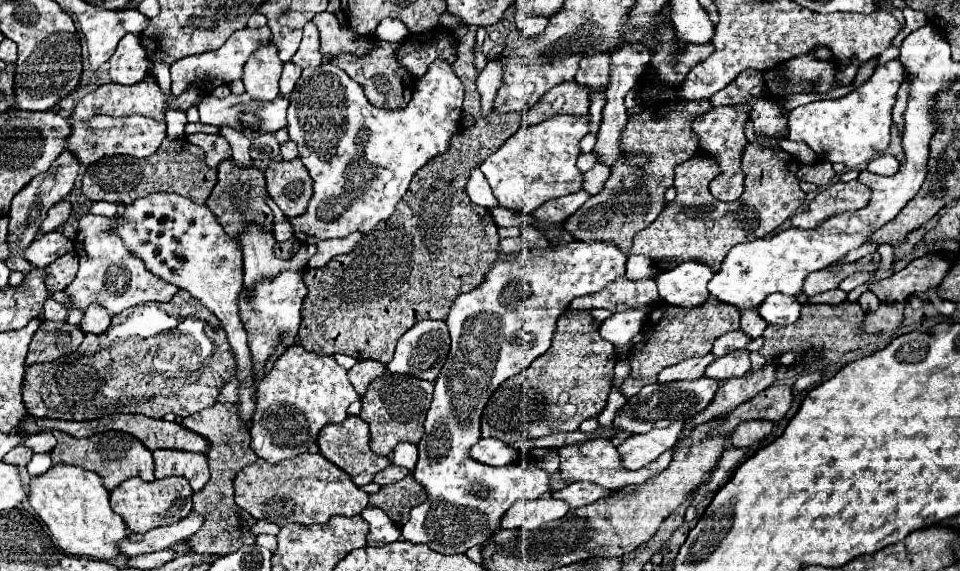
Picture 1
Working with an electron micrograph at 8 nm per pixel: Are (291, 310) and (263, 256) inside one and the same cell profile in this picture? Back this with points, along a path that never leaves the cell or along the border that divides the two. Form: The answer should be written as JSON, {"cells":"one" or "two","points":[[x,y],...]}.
{"cells":"two","points":[[244,290],[250,297],[254,293],[257,283],[261,281],[273,279],[273,277],[277,277],[277,275],[285,271],[304,271]]}

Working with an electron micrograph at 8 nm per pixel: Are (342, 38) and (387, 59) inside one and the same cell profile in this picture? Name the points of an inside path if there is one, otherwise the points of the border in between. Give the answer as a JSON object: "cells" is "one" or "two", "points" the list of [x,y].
{"cells":"two","points":[[326,60],[329,57],[337,57],[337,55],[345,53],[358,56],[364,55],[369,49],[372,49],[374,36]]}

